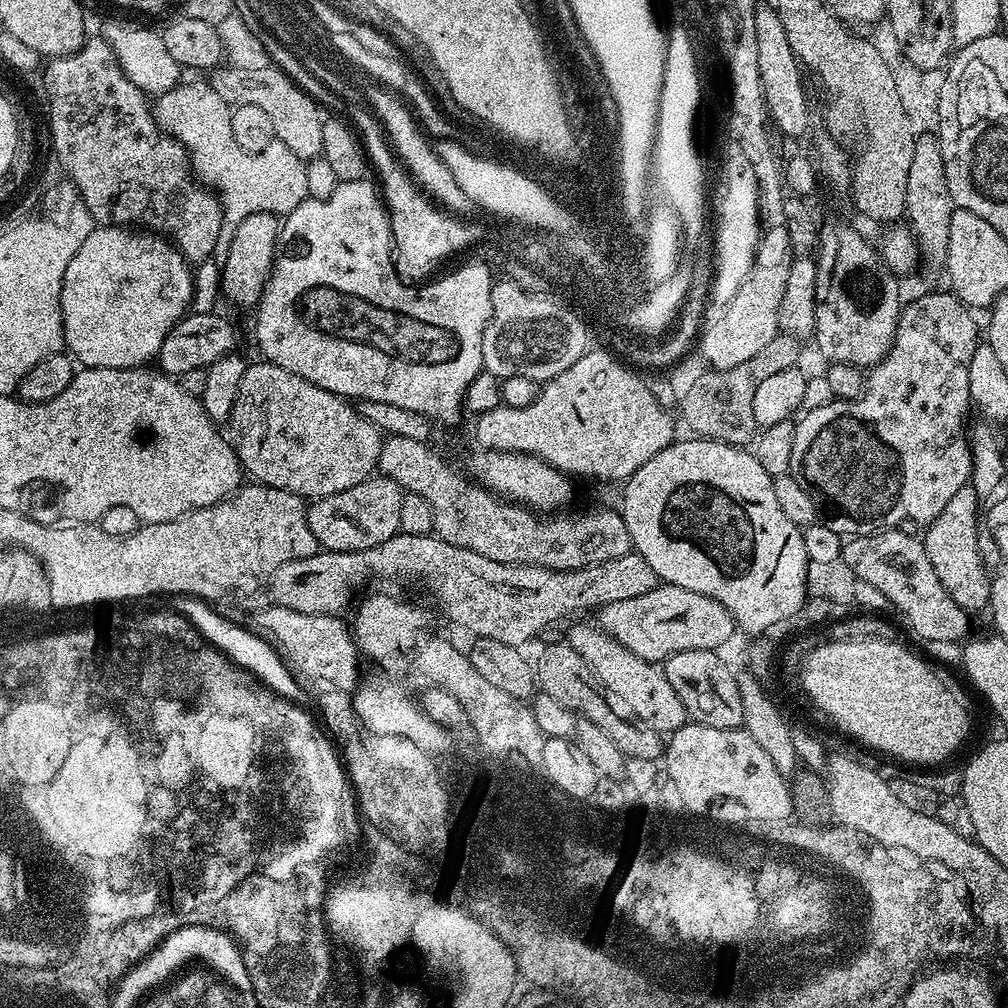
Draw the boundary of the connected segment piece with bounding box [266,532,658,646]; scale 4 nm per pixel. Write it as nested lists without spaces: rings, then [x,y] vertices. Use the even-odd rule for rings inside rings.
[[[400,532],[386,542],[374,546],[365,552],[326,552],[319,551],[310,558],[302,558],[294,562],[286,562],[286,566],[278,566],[268,579],[266,591],[272,597],[272,603],[286,606],[286,610],[298,610],[298,614],[318,614],[334,616],[343,613],[343,608],[352,600],[352,595],[367,580],[397,580],[404,584],[413,580],[416,584],[428,588],[430,595],[436,599],[438,607],[444,611],[448,620],[453,620],[460,628],[465,628],[476,638],[494,638],[494,642],[506,642],[524,646],[543,628],[551,626],[555,620],[563,616],[572,616],[575,612],[599,610],[602,606],[610,606],[610,602],[622,602],[625,598],[638,598],[642,594],[650,594],[658,583],[654,569],[646,558],[642,558],[635,550],[622,558],[614,558],[610,562],[602,562],[598,566],[588,566],[582,570],[566,570],[555,572],[549,568],[533,564],[503,564],[494,562],[494,558],[482,558],[482,554],[474,554],[474,550],[466,550],[462,546],[454,546],[433,534],[419,536]]]

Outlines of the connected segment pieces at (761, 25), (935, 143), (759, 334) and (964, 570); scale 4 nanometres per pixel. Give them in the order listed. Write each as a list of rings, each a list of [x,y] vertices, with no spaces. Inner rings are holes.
[[[757,3],[754,30],[758,41],[758,74],[762,78],[762,90],[764,91],[764,102],[768,106],[768,117],[775,129],[777,126],[786,135],[804,136],[812,124],[812,116],[808,113],[808,100],[804,97],[805,73],[802,71],[801,62],[794,54],[794,50],[790,50],[786,30],[771,3]]]
[[[917,135],[914,158],[910,161],[910,174],[906,178],[906,202],[904,216],[913,239],[916,240],[919,259],[925,268],[943,269],[948,263],[950,246],[950,218],[954,205],[950,198],[950,186],[946,186],[946,166],[942,162],[940,141],[935,135]]]
[[[776,228],[776,232],[764,240],[764,252],[760,252],[760,268],[756,268],[756,276],[752,276],[752,280],[744,284],[744,292],[740,292],[740,312],[728,316],[728,332],[708,332],[708,340],[698,340],[698,352],[700,350],[704,355],[709,369],[721,372],[742,366],[742,362],[750,362],[766,342],[778,335],[781,331],[778,306],[782,306],[782,294],[786,294],[784,276],[789,276],[793,259],[790,234]]]
[[[965,486],[962,490],[958,490],[958,494],[954,494],[954,498],[950,498],[950,502],[946,502],[946,510],[942,510],[942,514],[938,514],[938,518],[934,518],[932,523],[927,525],[922,532],[926,558],[930,558],[930,566],[934,566],[934,574],[938,574],[938,582],[942,582],[946,594],[950,594],[950,598],[954,598],[957,606],[969,614],[975,614],[979,608],[982,610],[988,608],[988,599],[992,589],[990,572],[984,569],[984,560],[980,557],[980,528],[982,524],[980,504],[982,504],[981,496],[970,486]]]

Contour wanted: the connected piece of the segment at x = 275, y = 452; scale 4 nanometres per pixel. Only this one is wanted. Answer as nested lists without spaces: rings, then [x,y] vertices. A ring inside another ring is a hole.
[[[261,359],[259,363],[249,363],[245,367],[242,382],[238,382],[238,398],[234,398],[234,410],[226,421],[227,427],[232,427],[230,443],[236,449],[236,457],[240,460],[241,469],[247,475],[249,472],[252,475],[249,477],[253,481],[269,484],[272,488],[281,488],[305,498],[319,498],[342,494],[342,490],[350,490],[350,486],[358,486],[377,471],[385,437],[370,422],[366,422],[366,418],[362,418],[362,414],[358,414],[355,407],[345,397],[335,396],[330,390],[322,390],[318,386],[314,386],[314,382],[306,382],[306,378],[302,378],[298,374],[290,374],[290,370],[282,370],[282,366],[274,366],[269,360]]]

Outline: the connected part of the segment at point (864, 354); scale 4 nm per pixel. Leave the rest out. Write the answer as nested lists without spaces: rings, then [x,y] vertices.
[[[824,220],[820,225],[816,283],[816,348],[832,364],[849,364],[861,370],[871,369],[890,350],[902,307],[900,284],[896,272],[884,264],[879,251],[859,232],[840,220]]]

